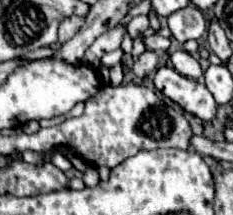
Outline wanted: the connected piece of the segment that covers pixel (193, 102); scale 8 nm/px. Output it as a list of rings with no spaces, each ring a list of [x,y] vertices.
[[[163,66],[155,72],[153,84],[173,102],[177,102],[185,112],[201,118],[203,122],[211,122],[217,116],[217,102],[205,84],[177,74],[173,68]]]

